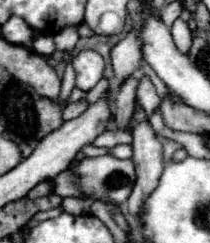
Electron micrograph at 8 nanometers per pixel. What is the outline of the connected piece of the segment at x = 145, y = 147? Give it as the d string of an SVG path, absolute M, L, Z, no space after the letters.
M136 102L134 106L134 128L132 128L132 148L134 148L134 164L136 164L136 186L128 198L128 210L134 218L142 214L142 202L146 202L146 194L154 192L154 186L158 186L158 180L164 170L162 160L162 144L156 138L156 132L152 130L146 112Z

